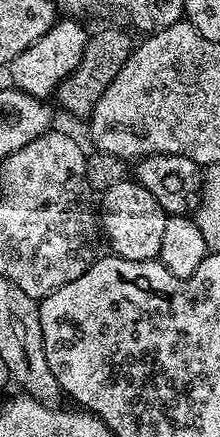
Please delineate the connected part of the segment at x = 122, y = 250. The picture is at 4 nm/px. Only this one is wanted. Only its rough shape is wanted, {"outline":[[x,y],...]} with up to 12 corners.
{"outline":[[132,179],[99,198],[114,255],[156,259],[168,214]]}

